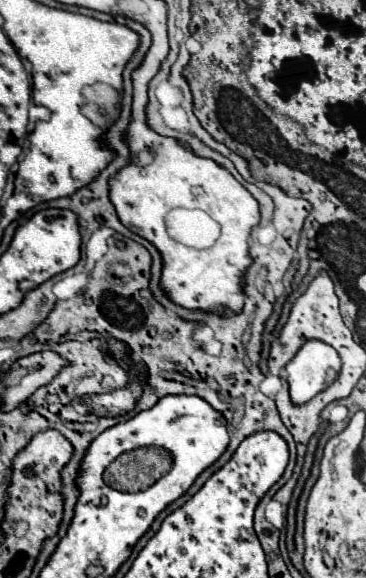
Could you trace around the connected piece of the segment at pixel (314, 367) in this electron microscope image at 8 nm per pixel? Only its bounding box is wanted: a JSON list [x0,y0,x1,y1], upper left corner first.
[286,340,340,406]

